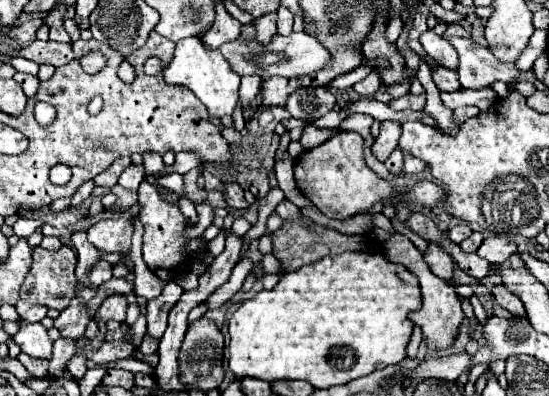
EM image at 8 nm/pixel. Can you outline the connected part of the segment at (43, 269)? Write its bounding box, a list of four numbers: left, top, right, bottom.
[21,246,77,310]

